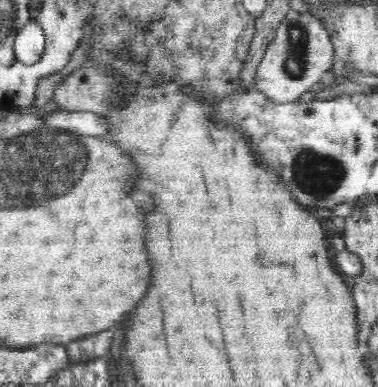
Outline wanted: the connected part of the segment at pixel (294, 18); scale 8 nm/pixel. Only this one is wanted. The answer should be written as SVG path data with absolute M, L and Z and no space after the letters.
M290 10L281 20L272 42L265 48L257 66L254 86L275 103L294 102L314 84L322 82L322 78L332 70L335 60L333 42L320 20L309 13Z

